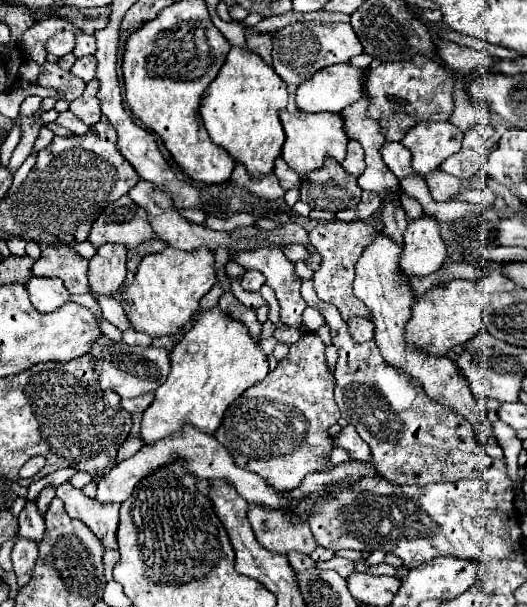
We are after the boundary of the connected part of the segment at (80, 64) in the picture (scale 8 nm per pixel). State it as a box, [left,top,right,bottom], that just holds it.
[72,55,98,83]

